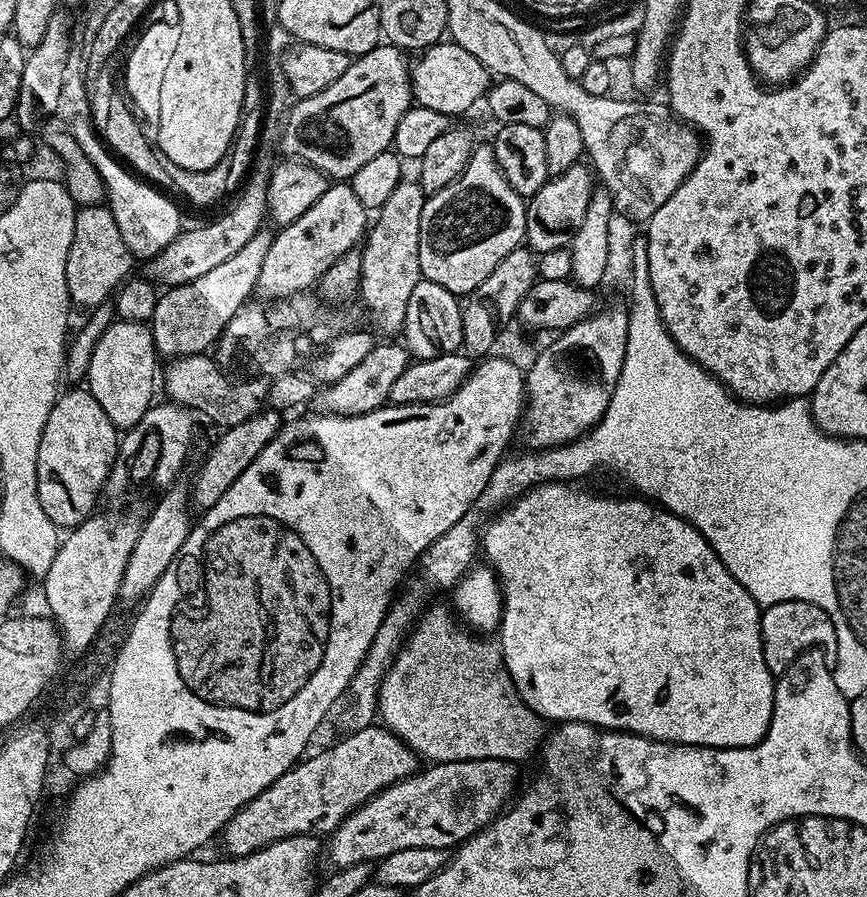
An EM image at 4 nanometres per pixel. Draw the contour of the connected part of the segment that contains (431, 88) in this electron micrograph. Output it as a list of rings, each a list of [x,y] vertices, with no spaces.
[[[437,42],[430,48],[423,49],[420,56],[411,65],[412,94],[417,105],[440,111],[451,118],[456,118],[459,112],[472,108],[485,99],[490,87],[490,72],[485,66],[458,46],[455,42]]]

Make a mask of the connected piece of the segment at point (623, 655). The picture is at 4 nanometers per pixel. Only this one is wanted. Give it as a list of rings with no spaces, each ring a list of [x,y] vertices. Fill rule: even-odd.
[[[553,478],[521,491],[515,500],[499,509],[483,525],[482,552],[488,555],[487,563],[496,573],[502,589],[498,643],[504,653],[504,665],[512,676],[518,695],[545,721],[581,720],[583,724],[594,724],[605,730],[634,732],[674,744],[748,748],[768,732],[776,707],[777,681],[768,668],[764,653],[761,605],[738,583],[732,569],[721,562],[720,555],[693,524],[689,524],[683,516],[676,516],[636,496],[603,496],[600,492],[591,492],[576,484],[563,484],[559,478]]]

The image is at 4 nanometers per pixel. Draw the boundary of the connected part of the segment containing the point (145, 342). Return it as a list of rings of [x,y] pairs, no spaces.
[[[120,318],[104,331],[90,358],[86,386],[111,417],[117,429],[136,427],[154,403],[152,391],[158,388],[158,353],[147,323],[136,318]]]

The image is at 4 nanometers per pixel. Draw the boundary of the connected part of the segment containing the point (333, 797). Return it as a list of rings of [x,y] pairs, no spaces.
[[[383,726],[363,728],[340,739],[344,740],[322,749],[317,756],[309,755],[293,764],[289,772],[282,773],[262,794],[228,819],[222,837],[229,857],[248,856],[286,836],[331,833],[371,796],[417,771],[416,752]]]

